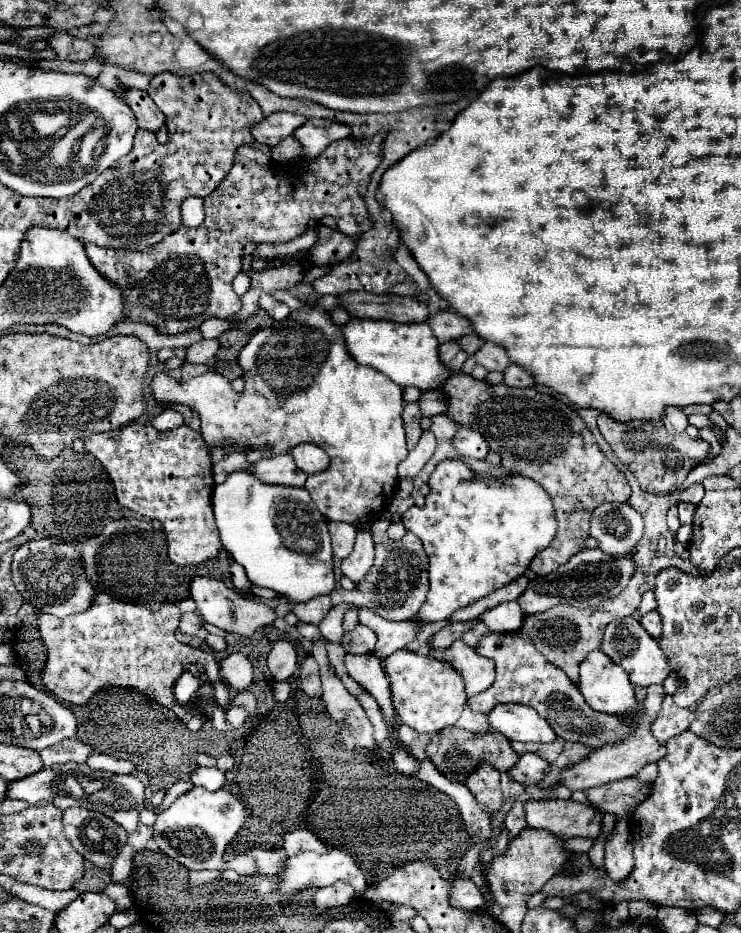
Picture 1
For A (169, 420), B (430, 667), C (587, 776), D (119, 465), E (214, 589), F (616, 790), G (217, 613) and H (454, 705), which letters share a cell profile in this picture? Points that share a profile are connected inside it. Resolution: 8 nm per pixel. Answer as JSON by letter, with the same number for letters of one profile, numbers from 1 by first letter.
{"A":1,"B":2,"C":3,"D":4,"E":5,"F":6,"G":5,"H":2}

